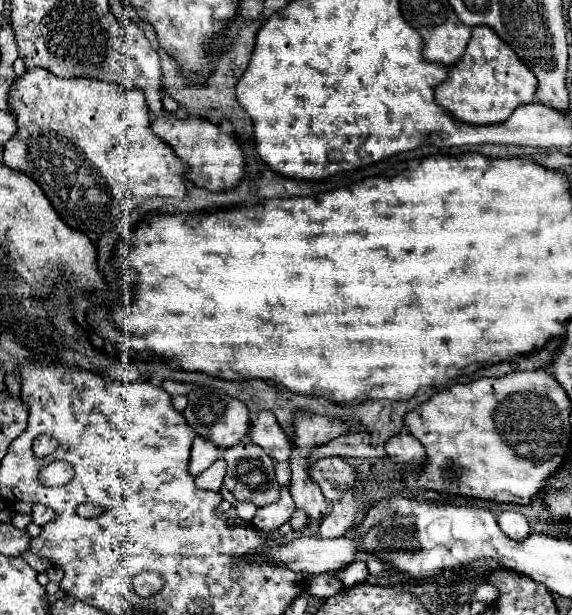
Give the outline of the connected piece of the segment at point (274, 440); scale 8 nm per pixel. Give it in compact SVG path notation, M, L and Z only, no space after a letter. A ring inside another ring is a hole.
M260 412L256 416L256 422L252 420L248 436L254 444L262 446L274 462L288 462L290 460L292 442L286 436L286 432L280 428L280 424L272 412Z

